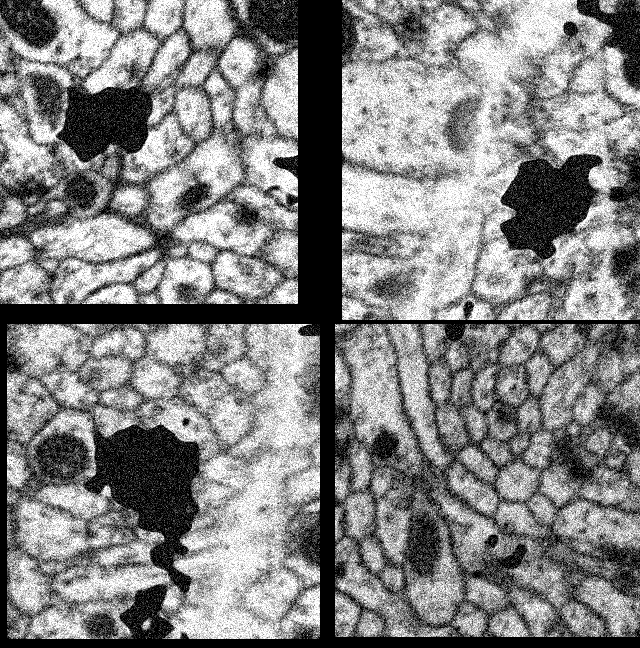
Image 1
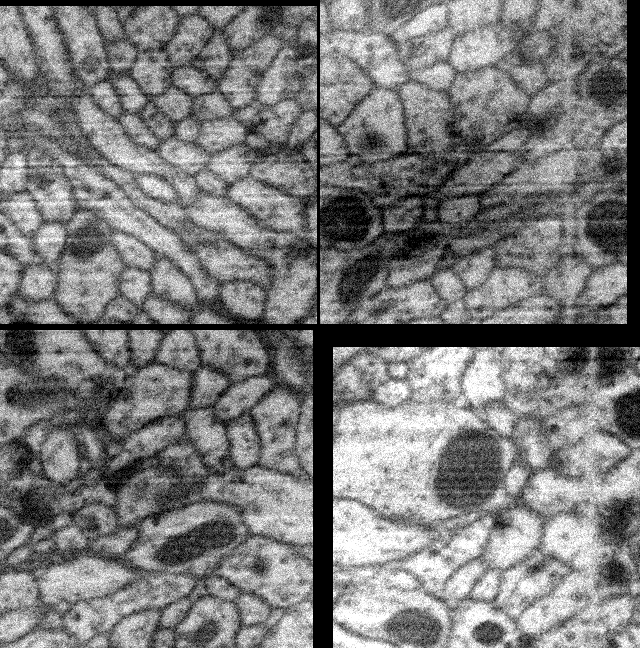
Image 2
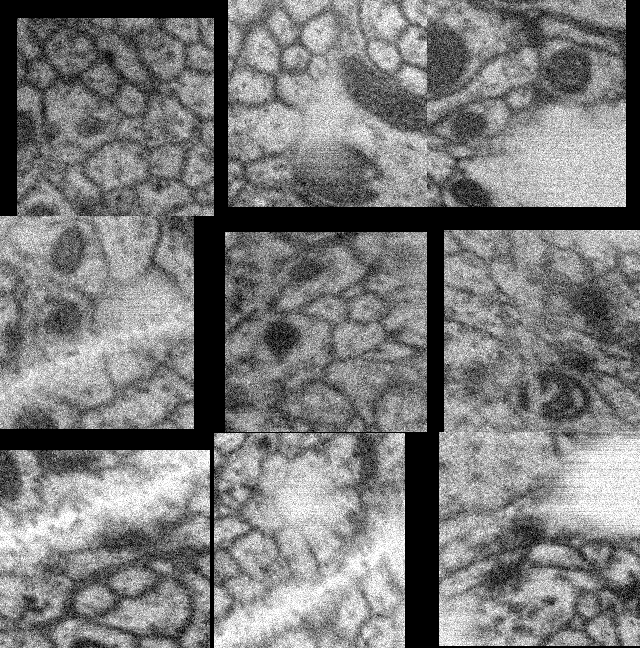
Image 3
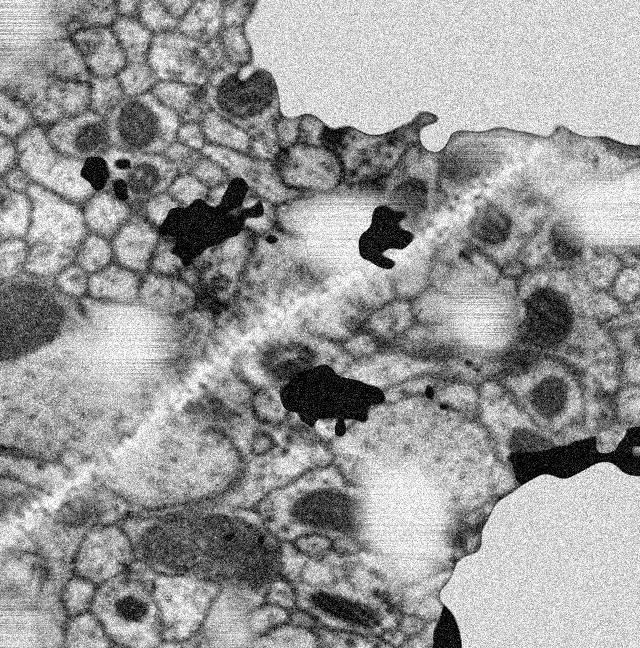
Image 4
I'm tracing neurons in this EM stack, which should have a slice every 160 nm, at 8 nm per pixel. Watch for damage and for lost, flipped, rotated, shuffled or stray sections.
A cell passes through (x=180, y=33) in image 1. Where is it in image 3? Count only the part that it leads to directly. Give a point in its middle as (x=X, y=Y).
(x=132, y=580)

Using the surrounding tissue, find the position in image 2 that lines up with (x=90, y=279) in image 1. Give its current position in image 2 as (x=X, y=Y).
(x=105, y=618)

